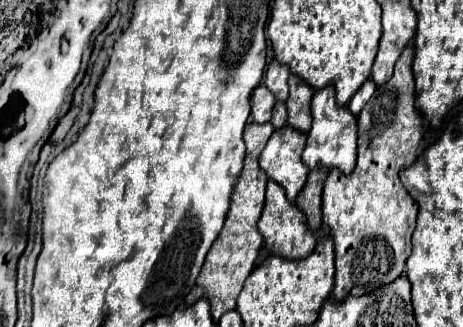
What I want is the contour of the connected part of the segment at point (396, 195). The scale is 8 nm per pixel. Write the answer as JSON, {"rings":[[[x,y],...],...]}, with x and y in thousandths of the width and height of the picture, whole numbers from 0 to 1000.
{"rings":[[[881,135],[864,171],[864,183],[855,190],[855,208],[851,208],[851,226],[847,239],[829,257],[829,263],[816,263],[808,294],[799,300],[799,312],[782,330],[782,343],[773,349],[773,502],[765,514],[760,532],[743,535],[734,520],[717,517],[708,529],[704,557],[700,557],[700,593],[695,593],[695,709],[713,709],[717,728],[721,728],[721,771],[726,771],[726,869],[721,869],[721,905],[730,917],[743,917],[752,905],[782,905],[782,899],[795,899],[795,893],[808,893],[812,881],[829,875],[829,869],[842,869],[847,856],[855,856],[868,826],[873,826],[873,807],[890,771],[890,709],[894,709],[894,691],[898,691],[898,661],[903,661],[903,624],[898,612],[877,587],[877,575],[868,569],[864,544],[860,544],[860,520],[868,520],[873,508],[890,502],[903,477],[903,446],[907,446],[907,428],[911,428],[911,410],[916,410],[916,385],[911,385],[911,355],[898,330],[898,269],[894,269],[894,226],[890,226],[890,183],[894,183],[894,147]]]}

